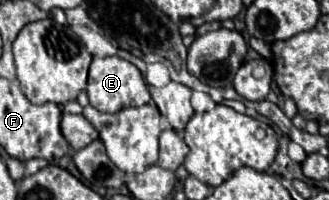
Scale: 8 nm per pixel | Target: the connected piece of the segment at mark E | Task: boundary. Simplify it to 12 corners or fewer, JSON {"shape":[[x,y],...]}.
{"shape":[[119,56],[93,58],[86,93],[101,112],[143,106],[147,84]]}

